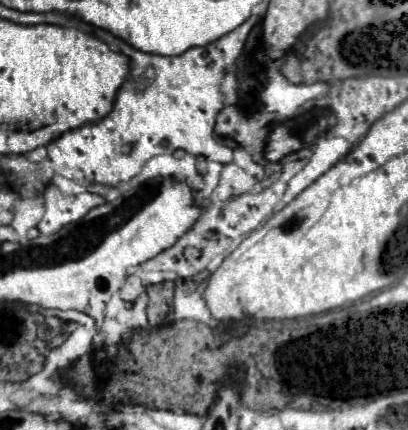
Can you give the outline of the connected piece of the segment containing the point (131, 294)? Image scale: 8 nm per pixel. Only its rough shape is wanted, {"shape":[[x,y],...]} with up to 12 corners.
{"shape":[[130,275],[120,289],[124,301],[136,301],[142,291],[140,277]]}

